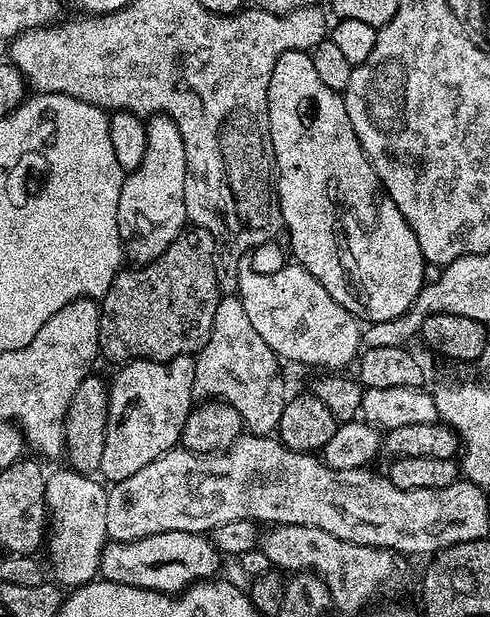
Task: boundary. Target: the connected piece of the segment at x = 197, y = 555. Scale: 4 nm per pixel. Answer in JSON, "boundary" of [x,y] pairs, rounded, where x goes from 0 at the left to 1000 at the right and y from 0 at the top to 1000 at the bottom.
{"boundary":[[[329,861],[278,877],[220,875],[202,925],[214,942],[363,964],[402,942],[433,940],[445,930],[439,927],[447,922],[447,909],[451,898],[424,869],[386,861]]]}

